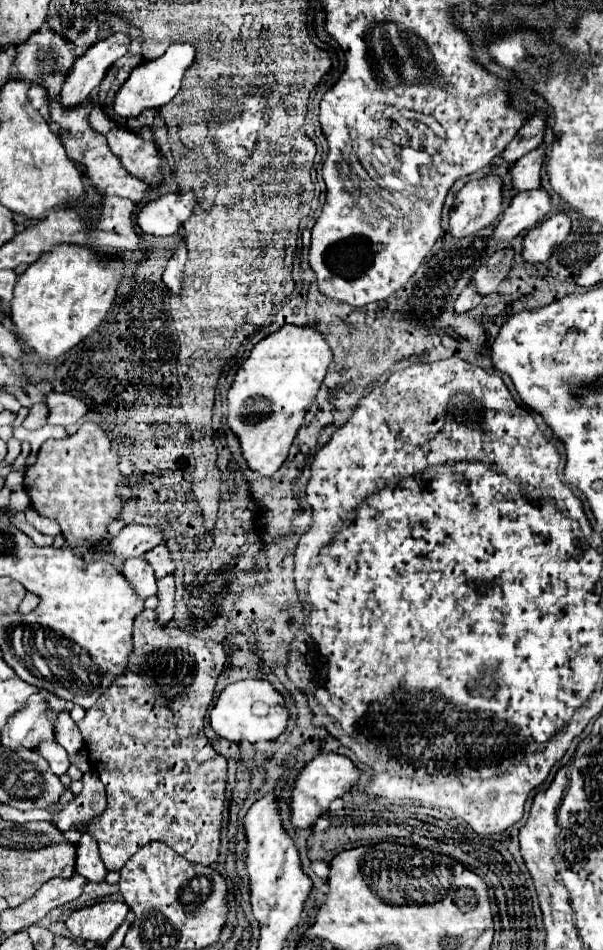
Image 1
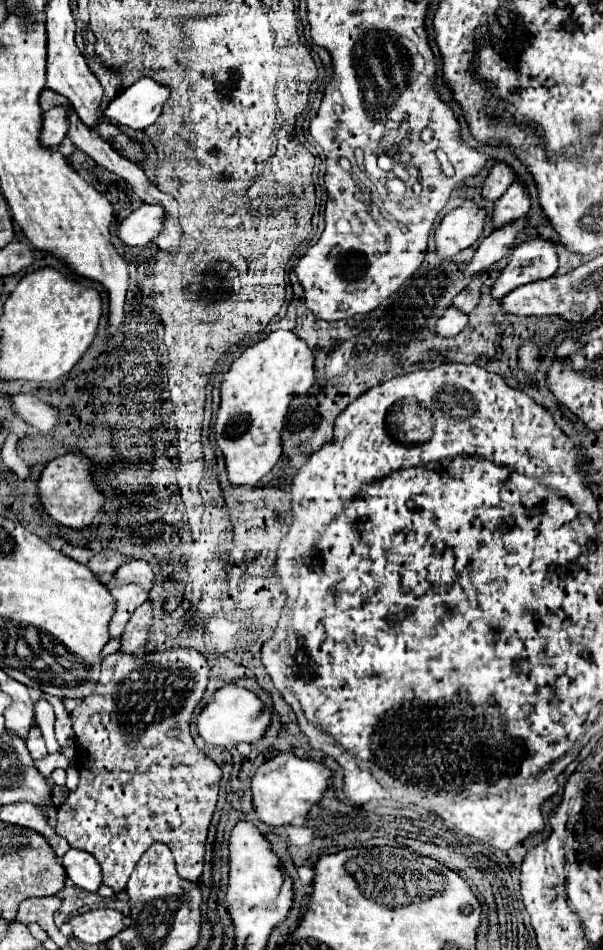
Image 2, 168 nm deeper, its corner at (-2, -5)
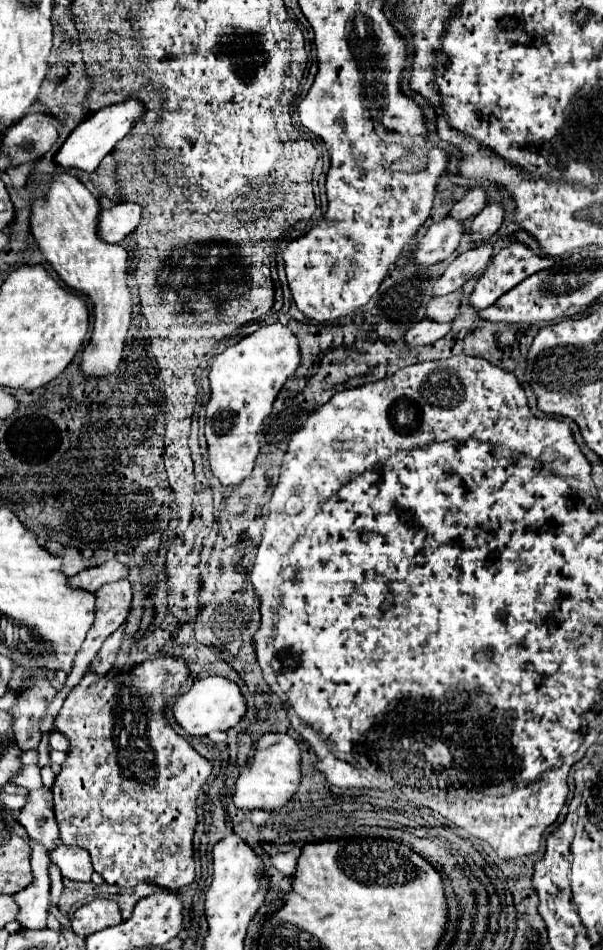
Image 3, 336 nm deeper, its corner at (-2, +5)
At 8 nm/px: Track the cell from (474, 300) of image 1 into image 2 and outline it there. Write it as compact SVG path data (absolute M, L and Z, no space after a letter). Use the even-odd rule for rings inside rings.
M449 307L435 325L437 337L455 337L467 325L467 315Z

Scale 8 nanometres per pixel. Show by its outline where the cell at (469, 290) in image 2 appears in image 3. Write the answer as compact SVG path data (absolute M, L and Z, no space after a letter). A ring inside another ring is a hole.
M463 289L453 291L449 295L441 295L441 297L433 297L427 305L427 313L425 317L435 319L435 321L453 321L459 307L461 307L461 299L463 299Z

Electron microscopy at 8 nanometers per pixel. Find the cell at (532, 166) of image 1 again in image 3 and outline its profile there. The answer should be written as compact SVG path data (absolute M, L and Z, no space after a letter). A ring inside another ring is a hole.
M499 201L489 203L475 219L473 225L469 227L469 233L475 241L487 241L491 239L491 235L501 227L505 217L505 207Z

